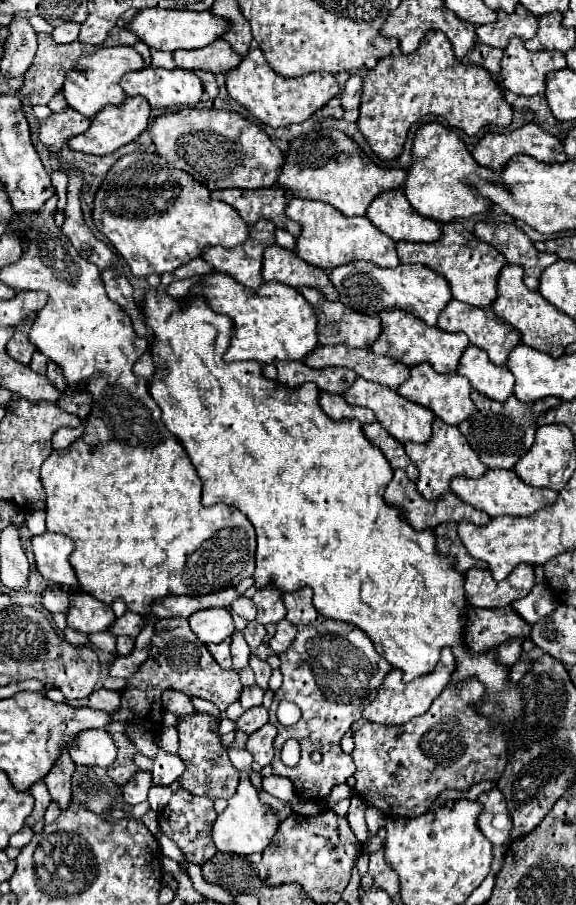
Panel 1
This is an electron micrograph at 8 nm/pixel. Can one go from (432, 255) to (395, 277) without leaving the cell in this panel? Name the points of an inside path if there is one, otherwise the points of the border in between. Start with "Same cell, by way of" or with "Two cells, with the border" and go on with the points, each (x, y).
Two cells, with the border (401, 263), (423, 264), (430, 270), (441, 274), (450, 284), (453, 299)

